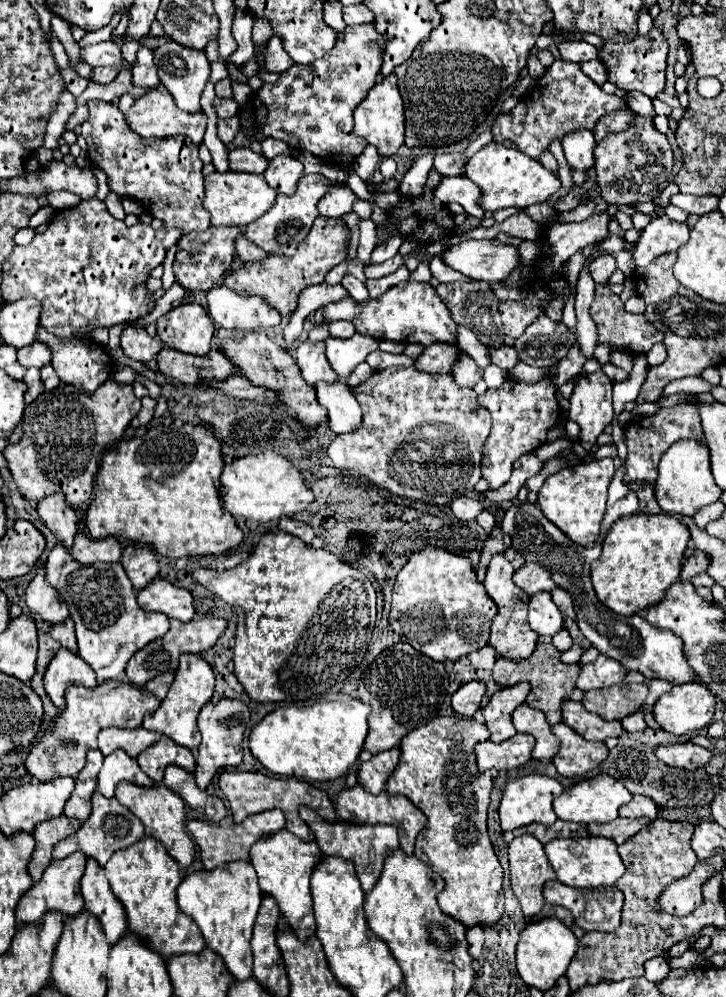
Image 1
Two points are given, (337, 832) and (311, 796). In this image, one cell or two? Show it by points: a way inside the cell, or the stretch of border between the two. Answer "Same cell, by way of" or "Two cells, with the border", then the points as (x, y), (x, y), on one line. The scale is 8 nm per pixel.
Two cells, with the border (311, 832), (307, 823), (304, 823), (299, 816), (299, 808), (301, 806), (310, 806), (325, 820), (337, 820)

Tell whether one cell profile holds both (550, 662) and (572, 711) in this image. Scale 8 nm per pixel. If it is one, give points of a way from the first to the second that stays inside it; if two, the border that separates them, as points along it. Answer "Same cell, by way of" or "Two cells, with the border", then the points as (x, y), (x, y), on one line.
Two cells, with the border (562, 721), (561, 704), (564, 703), (566, 699), (574, 700), (577, 702), (582, 701)

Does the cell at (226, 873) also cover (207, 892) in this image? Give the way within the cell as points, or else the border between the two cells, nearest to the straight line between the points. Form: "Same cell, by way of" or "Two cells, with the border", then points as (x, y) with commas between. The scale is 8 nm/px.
Same cell, by way of (223, 887)

